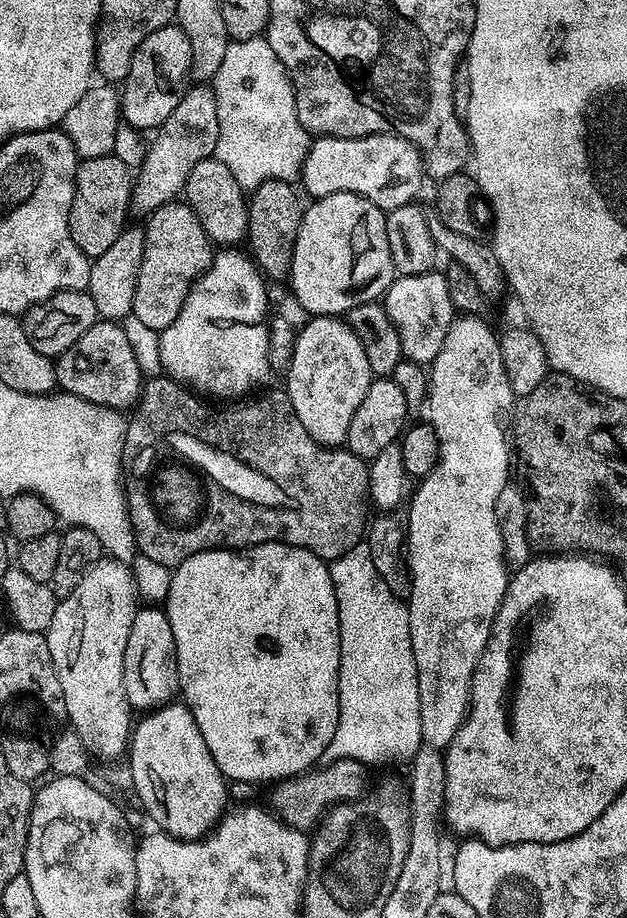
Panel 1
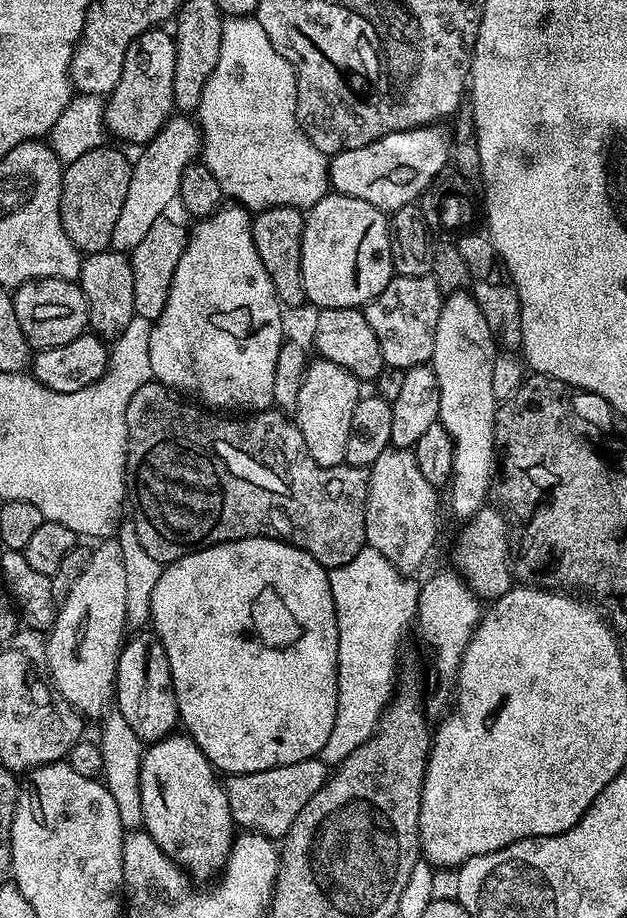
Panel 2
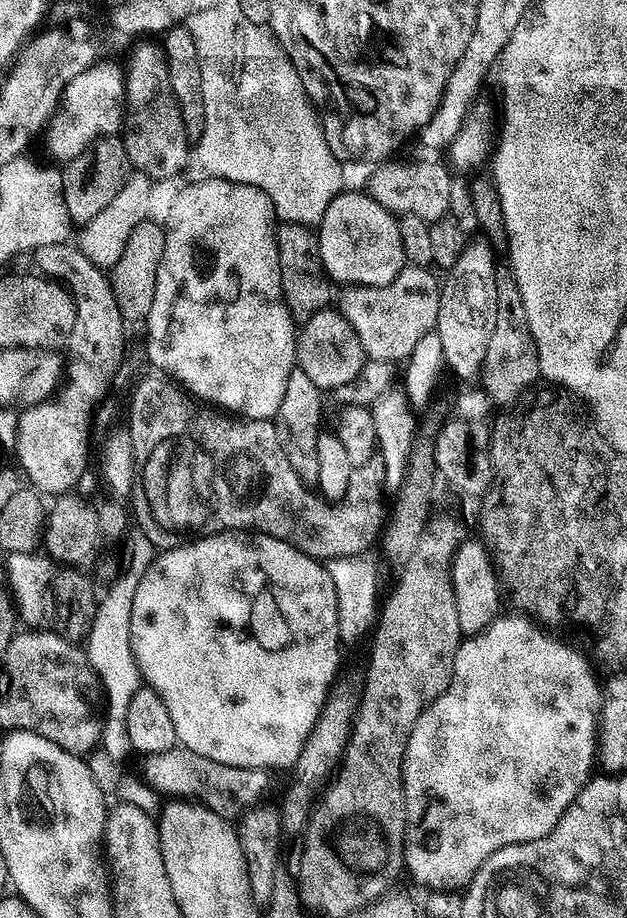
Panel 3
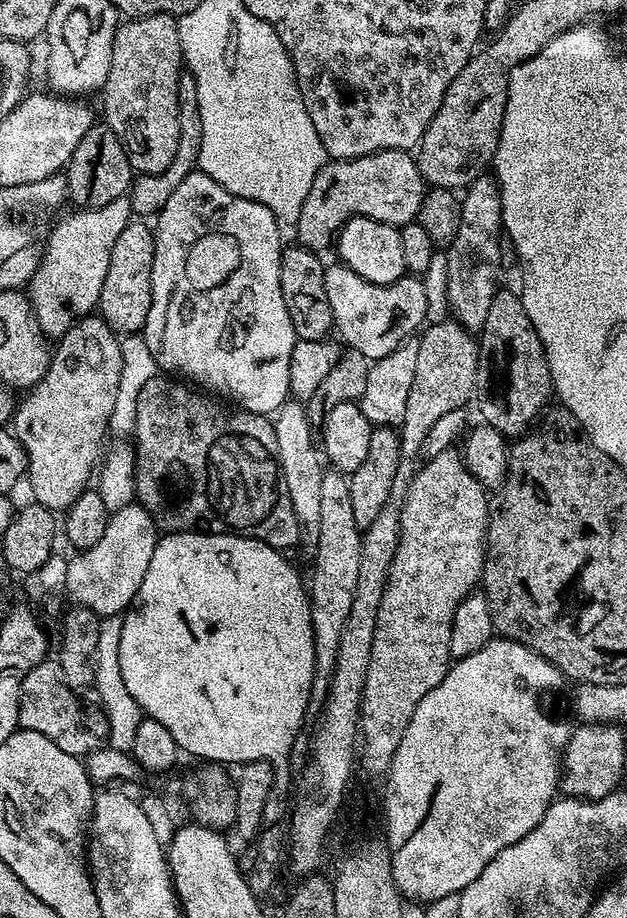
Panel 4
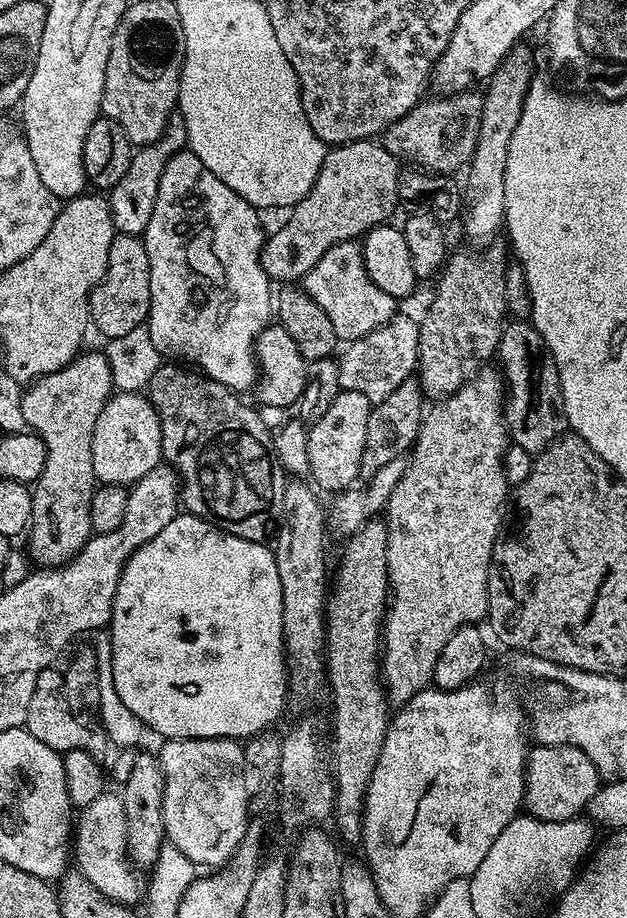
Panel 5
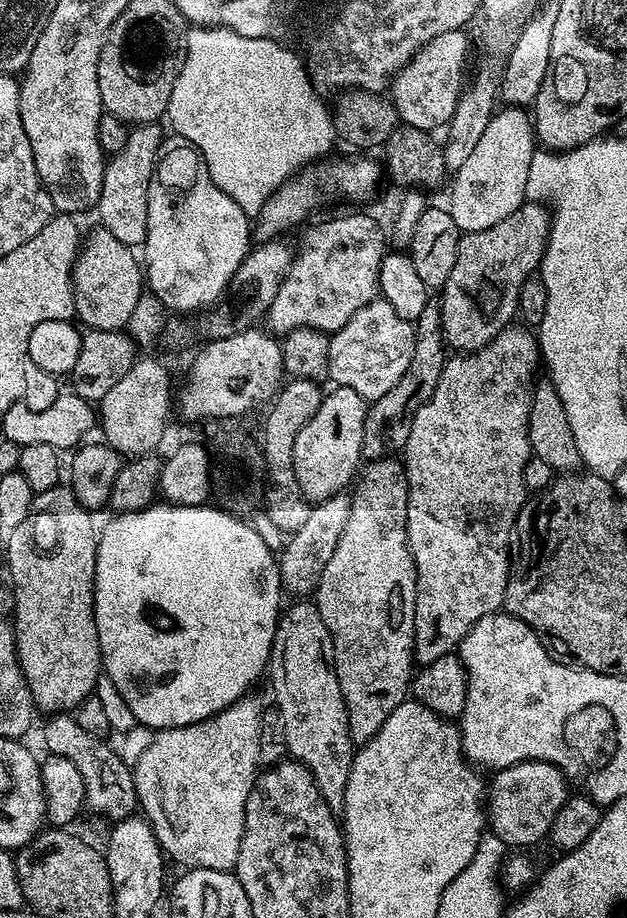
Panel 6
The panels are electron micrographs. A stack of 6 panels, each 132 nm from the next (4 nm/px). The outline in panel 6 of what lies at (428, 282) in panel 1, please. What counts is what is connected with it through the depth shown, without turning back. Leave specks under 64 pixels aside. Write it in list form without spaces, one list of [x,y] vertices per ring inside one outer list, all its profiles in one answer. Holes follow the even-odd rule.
[[[352,212],[349,216],[336,216],[316,224],[304,236],[304,249],[292,257],[290,270],[285,274],[278,294],[266,317],[266,324],[273,333],[287,334],[296,328],[316,328],[319,332],[337,332],[362,306],[380,296],[380,267],[386,255],[386,232],[372,216],[364,212]]]

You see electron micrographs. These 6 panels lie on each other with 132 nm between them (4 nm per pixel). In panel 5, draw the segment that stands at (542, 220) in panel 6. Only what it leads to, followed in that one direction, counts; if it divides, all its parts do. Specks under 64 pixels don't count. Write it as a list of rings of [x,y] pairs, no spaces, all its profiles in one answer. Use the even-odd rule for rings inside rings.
[[[492,242],[487,245],[483,250],[476,250],[480,252],[462,252],[463,250],[456,250],[449,255],[446,265],[444,266],[442,273],[439,275],[438,281],[440,285],[436,288],[436,293],[432,296],[432,305],[428,308],[428,313],[424,317],[419,317],[418,323],[420,325],[420,359],[418,361],[418,379],[420,387],[424,390],[425,397],[443,398],[454,394],[463,386],[468,383],[481,368],[485,367],[489,363],[488,360],[497,355],[500,346],[500,336],[504,332],[504,325],[506,323],[506,317],[508,316],[508,307],[506,306],[506,270],[508,269],[510,260],[509,257],[504,257],[504,248],[500,245],[500,242]]]

